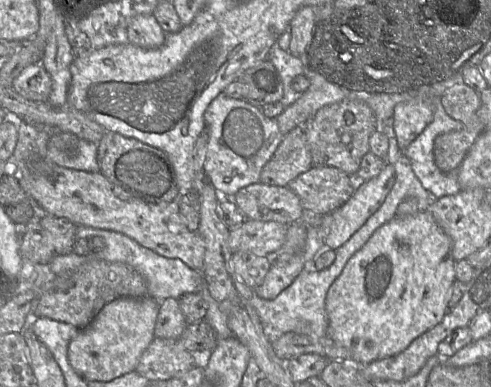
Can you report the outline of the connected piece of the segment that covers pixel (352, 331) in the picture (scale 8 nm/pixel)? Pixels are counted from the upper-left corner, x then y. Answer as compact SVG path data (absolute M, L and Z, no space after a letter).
M430 212L394 217L375 231L330 286L325 300L327 336L337 346L347 349L350 360L358 365L368 365L403 352L416 338L439 324L447 313L456 280L455 263L452 241Z

